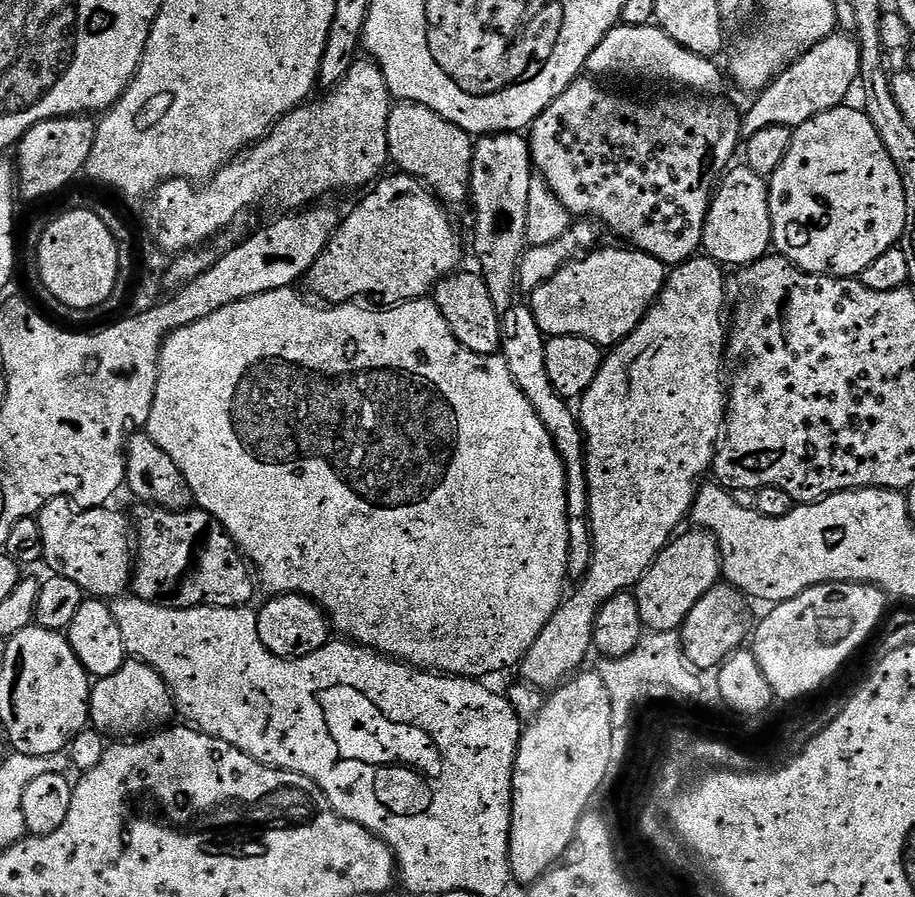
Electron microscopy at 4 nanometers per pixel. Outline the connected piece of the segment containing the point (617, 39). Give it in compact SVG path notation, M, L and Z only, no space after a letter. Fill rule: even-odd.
M621 22L610 29L598 46L594 46L594 54L590 54L586 68L596 78L633 76L636 80L665 80L668 84L692 86L696 92L712 90L711 93L716 94L724 80L726 84L725 73L716 63L715 59L686 50L686 46L678 46L678 42L655 23L630 26Z

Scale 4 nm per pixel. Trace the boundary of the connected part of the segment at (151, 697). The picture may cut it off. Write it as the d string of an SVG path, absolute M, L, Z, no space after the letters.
M135 658L125 662L116 673L99 677L92 684L92 700L88 703L90 724L97 732L104 733L105 737L140 738L145 734L161 731L165 726L173 723L172 712L174 716L172 691L166 686L158 670L154 670L149 664L143 664Z

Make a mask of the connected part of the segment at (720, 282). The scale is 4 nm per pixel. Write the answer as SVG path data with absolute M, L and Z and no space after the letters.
M697 254L684 264L677 264L669 271L667 280L664 281L664 290L656 303L649 308L644 316L644 321L640 323L630 333L625 340L621 340L605 355L604 363L601 364L594 382L586 389L583 396L579 397L578 419L579 426L584 435L585 446L585 470L588 472L589 484L589 526L592 528L593 558L590 562L588 575L579 583L580 589L576 593L569 595L560 601L560 608L542 626L542 634L530 646L528 653L524 655L522 661L523 679L528 683L545 690L555 690L564 683L565 680L576 675L585 667L584 659L594 648L594 637L596 635L596 616L600 612L607 600L614 598L619 592L626 592L635 589L641 578L650 570L652 563L658 558L660 551L667 546L668 541L677 535L679 526L683 520L689 519L692 511L692 503L696 501L698 482L709 475L716 459L716 449L722 439L724 422L726 419L726 384L720 381L720 371L724 368L724 358L726 360L726 320L724 324L724 307L728 304L728 292L724 289L725 269L716 261L708 259L703 254Z

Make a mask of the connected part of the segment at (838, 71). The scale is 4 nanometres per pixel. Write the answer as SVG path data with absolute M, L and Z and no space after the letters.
M834 34L818 46L806 50L782 74L778 74L755 97L750 110L741 117L740 133L743 139L753 137L768 126L782 125L793 130L804 125L810 118L826 110L834 110L857 87L860 79L860 42L852 34Z

